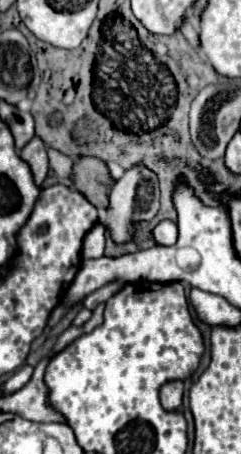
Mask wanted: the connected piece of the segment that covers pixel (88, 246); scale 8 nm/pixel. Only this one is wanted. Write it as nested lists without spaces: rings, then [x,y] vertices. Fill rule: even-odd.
[[[97,222],[97,224],[85,234],[81,256],[83,256],[83,258],[99,258],[99,256],[103,256],[103,250],[105,250],[105,228],[103,228],[103,224]]]

